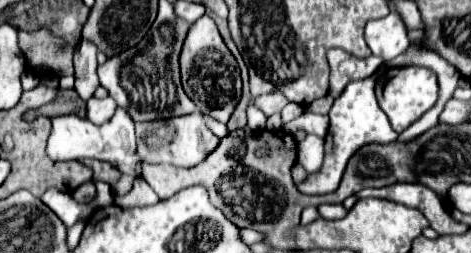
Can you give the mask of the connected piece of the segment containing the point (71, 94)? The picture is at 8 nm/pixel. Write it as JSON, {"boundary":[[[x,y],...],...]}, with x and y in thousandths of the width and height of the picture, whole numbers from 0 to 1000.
{"boundary":[[[125,356],[121,387],[108,403],[108,411],[96,411],[79,435],[62,435],[53,443],[53,474],[66,482],[74,474],[74,458],[100,458],[100,466],[117,466],[117,458],[138,458],[138,451],[168,451],[172,466],[180,466],[180,403],[168,395],[163,364],[159,356]]]}

